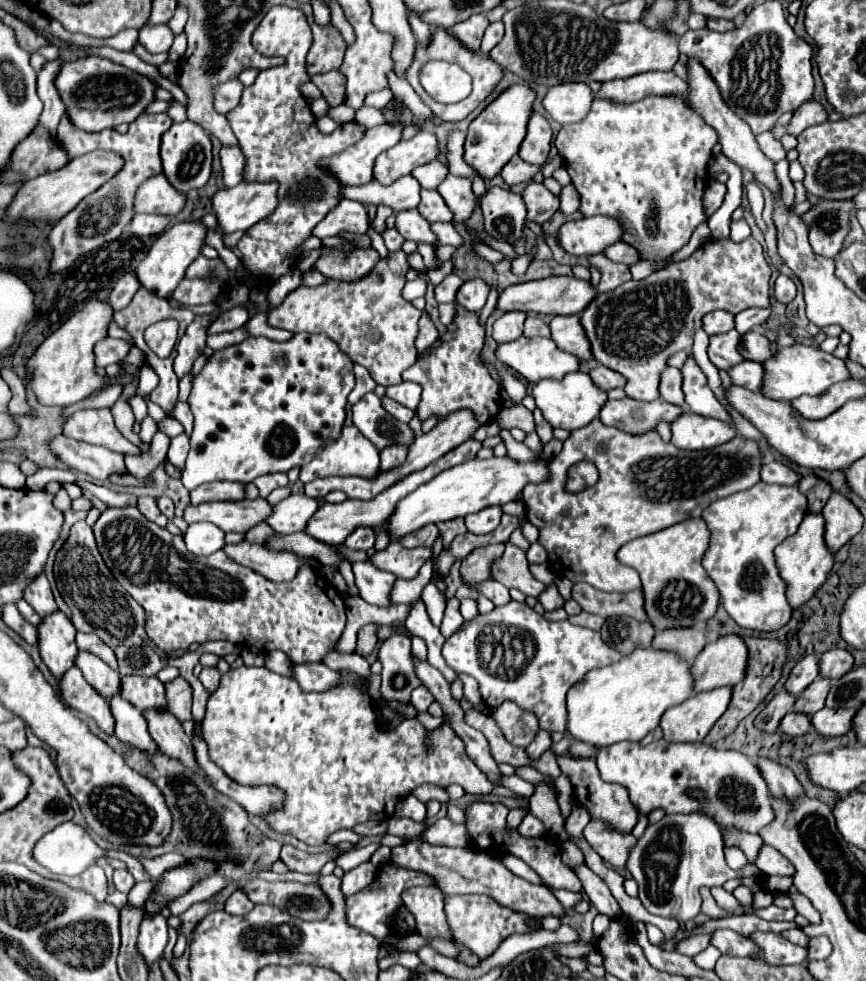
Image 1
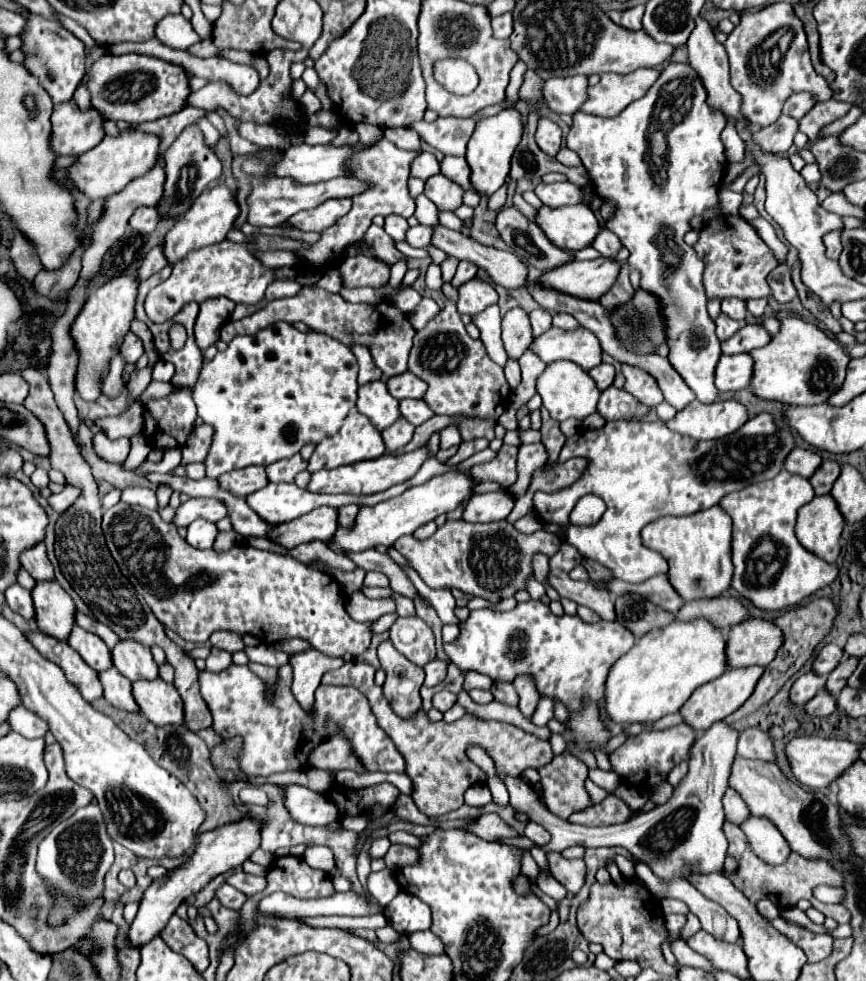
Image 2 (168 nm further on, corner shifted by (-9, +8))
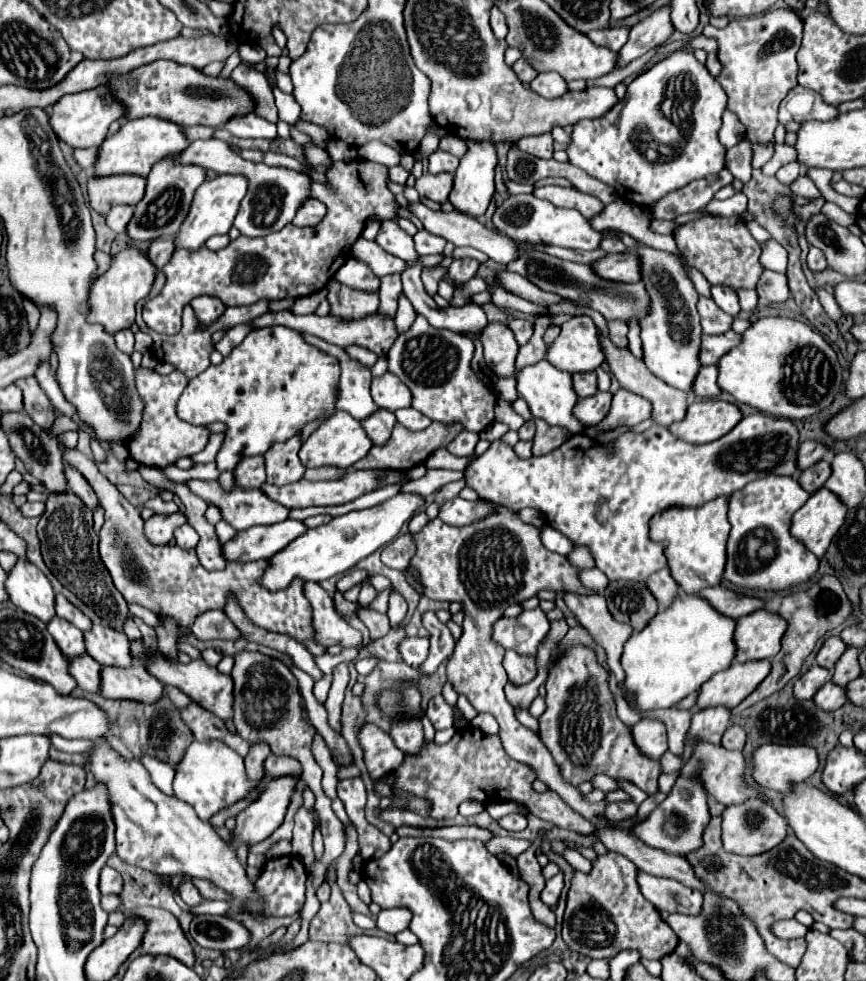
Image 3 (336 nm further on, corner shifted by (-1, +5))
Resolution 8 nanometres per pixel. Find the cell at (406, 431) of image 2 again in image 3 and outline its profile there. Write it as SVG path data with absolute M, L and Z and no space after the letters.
M377 409L371 417L361 421L361 425L375 445L383 445L391 437L391 429L395 425L395 413L385 411L385 409Z

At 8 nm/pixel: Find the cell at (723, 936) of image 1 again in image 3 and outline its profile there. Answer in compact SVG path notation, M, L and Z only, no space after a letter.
M637 871L637 885L639 891L647 901L651 901L659 911L667 913L685 913L685 915L699 915L703 895L697 889L685 887L675 879L655 877L643 871Z

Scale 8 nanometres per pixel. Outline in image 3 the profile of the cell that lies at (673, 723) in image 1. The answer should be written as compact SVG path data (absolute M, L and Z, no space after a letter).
M767 659L737 663L733 661L725 671L715 673L707 683L703 683L697 699L697 709L709 705L739 705L771 671Z

